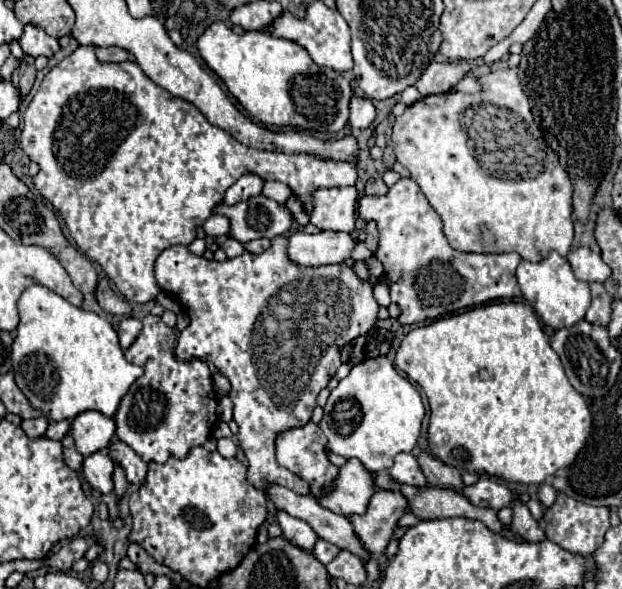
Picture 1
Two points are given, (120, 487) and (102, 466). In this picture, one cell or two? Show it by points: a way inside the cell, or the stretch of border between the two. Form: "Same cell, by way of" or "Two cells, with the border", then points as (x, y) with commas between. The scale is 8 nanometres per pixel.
Two cells, with the border (113, 491), (113, 470), (115, 467), (115, 462)

